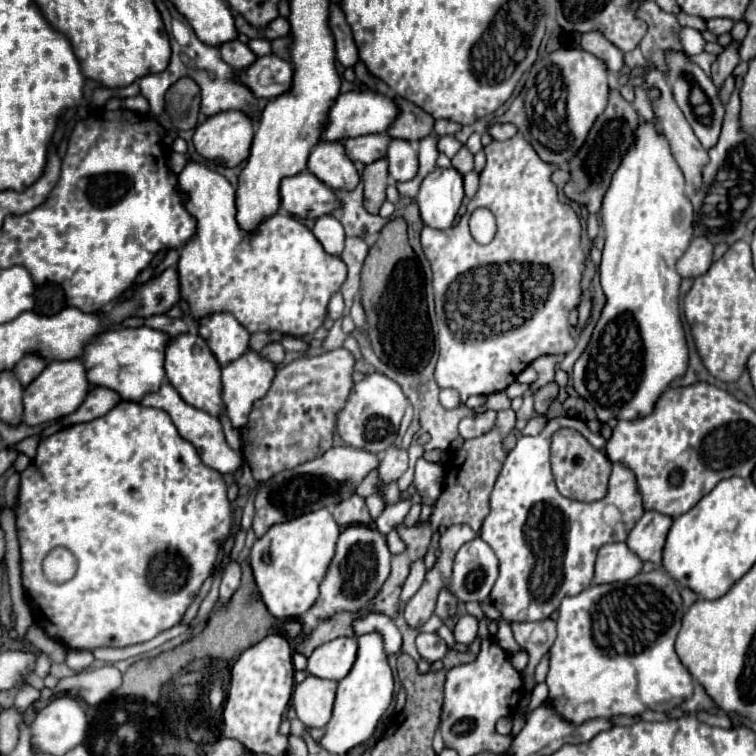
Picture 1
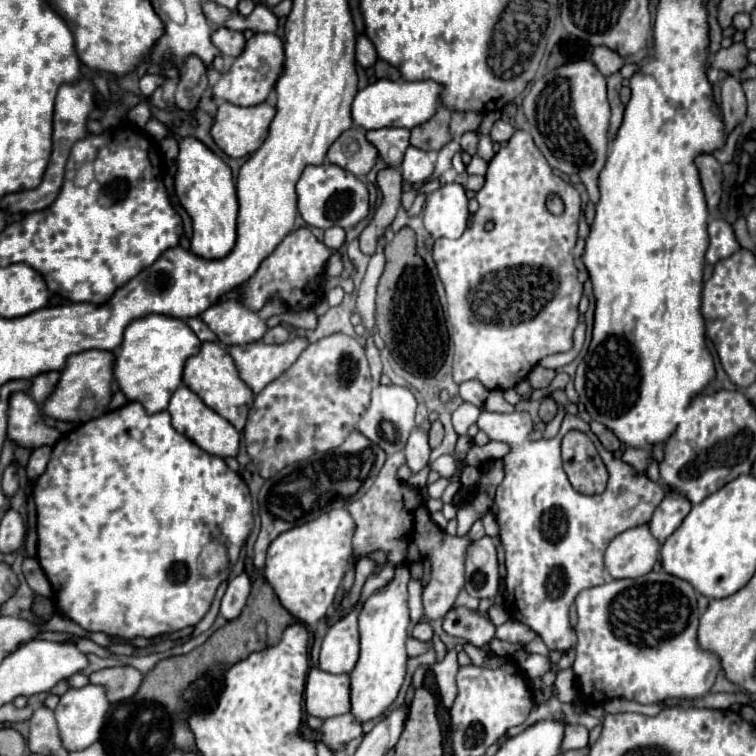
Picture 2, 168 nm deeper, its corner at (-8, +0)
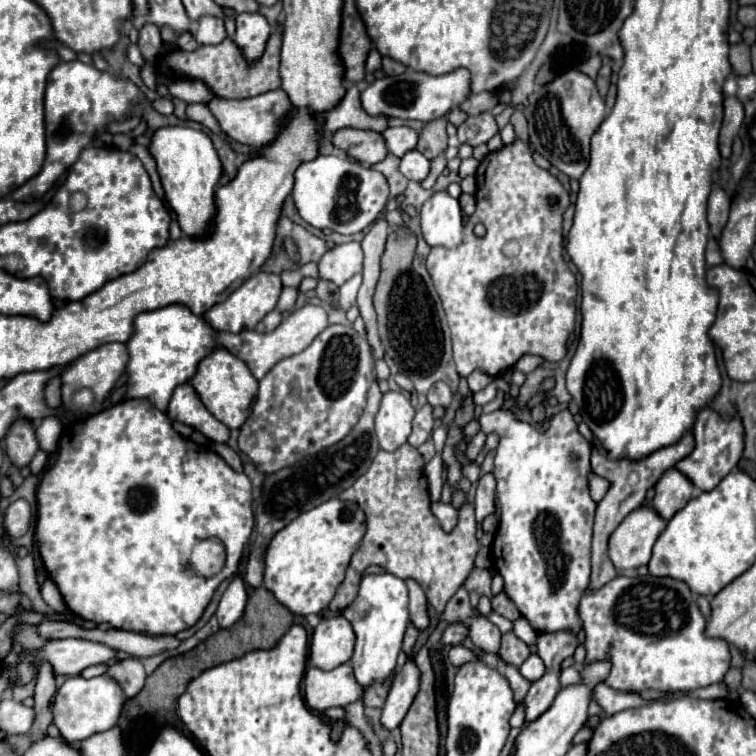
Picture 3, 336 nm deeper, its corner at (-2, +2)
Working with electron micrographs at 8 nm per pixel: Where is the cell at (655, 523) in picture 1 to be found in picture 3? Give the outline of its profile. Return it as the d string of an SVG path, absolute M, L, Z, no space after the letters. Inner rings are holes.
M667 469L655 485L653 509L661 519L669 521L693 497L693 483L677 469Z

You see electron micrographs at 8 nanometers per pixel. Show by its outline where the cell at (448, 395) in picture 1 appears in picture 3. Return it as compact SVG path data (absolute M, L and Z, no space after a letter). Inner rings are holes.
M473 371L469 377L467 377L467 383L469 383L469 389L471 389L471 393L477 393L477 391L481 391L487 383L491 383L493 381L493 377L489 377L489 375L483 375L481 371Z

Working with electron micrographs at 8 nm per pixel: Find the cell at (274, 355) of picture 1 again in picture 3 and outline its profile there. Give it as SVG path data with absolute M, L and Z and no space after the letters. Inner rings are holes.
M273 309L273 311L271 311L255 329L257 329L259 333L269 333L269 331L273 331L275 327L279 327L281 319L283 319L283 315L281 315L277 309Z

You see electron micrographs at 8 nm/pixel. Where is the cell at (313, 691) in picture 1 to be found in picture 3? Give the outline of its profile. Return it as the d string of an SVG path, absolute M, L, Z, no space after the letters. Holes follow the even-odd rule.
M343 663L333 671L321 671L311 665L305 673L305 703L317 713L323 713L329 707L347 707L361 697L363 691L359 683L355 683L349 663Z

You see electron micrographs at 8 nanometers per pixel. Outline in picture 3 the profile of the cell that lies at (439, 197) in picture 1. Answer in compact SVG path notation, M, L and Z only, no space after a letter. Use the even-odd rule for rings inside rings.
M435 191L421 207L421 231L431 247L457 247L463 237L463 213L459 201L447 191Z

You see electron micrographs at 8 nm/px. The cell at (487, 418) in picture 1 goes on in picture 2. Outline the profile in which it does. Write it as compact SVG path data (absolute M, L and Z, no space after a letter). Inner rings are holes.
M481 411L477 425L489 439L503 441L511 449L503 457L505 479L497 487L493 507L499 521L499 537L505 545L505 587L511 617L531 627L549 649L567 651L577 645L577 633L569 621L569 609L577 593L603 585L603 553L609 541L635 525L649 523L655 507L665 497L665 489L613 457L577 415L567 413L557 437L539 441L529 439L533 425L527 411ZM573 429L585 433L595 443L609 471L603 493L583 495L575 491L563 471L561 439Z

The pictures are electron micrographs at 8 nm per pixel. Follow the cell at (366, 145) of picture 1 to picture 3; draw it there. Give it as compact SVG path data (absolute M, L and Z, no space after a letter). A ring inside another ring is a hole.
M387 127L383 133L383 139L385 139L385 145L387 145L387 151L395 157L403 157L407 151L415 149L417 145L417 139L419 139L419 133L411 127Z

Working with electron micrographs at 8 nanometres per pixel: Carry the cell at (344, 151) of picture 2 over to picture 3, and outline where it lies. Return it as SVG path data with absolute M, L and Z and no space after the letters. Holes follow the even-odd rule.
M345 127L345 129L337 129L331 135L331 141L337 151L345 153L347 157L351 157L359 163L375 165L375 163L383 161L387 155L387 147L383 143L383 137L377 131L363 131L363 129Z

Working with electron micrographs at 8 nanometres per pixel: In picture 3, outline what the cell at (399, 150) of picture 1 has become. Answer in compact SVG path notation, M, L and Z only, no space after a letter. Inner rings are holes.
M417 149L407 151L401 157L401 173L411 181L423 181L429 173L429 159L421 155Z

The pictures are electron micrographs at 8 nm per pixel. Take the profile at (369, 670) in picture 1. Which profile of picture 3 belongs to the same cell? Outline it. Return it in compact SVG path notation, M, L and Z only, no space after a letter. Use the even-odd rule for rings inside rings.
M385 573L385 575L367 575L361 581L359 595L355 601L343 611L343 617L353 625L353 631L357 635L355 653L351 657L351 667L357 683L365 689L369 689L375 681L383 683L387 677L395 671L395 661L401 651L403 633L409 623L409 609L407 609L407 585L403 579Z

